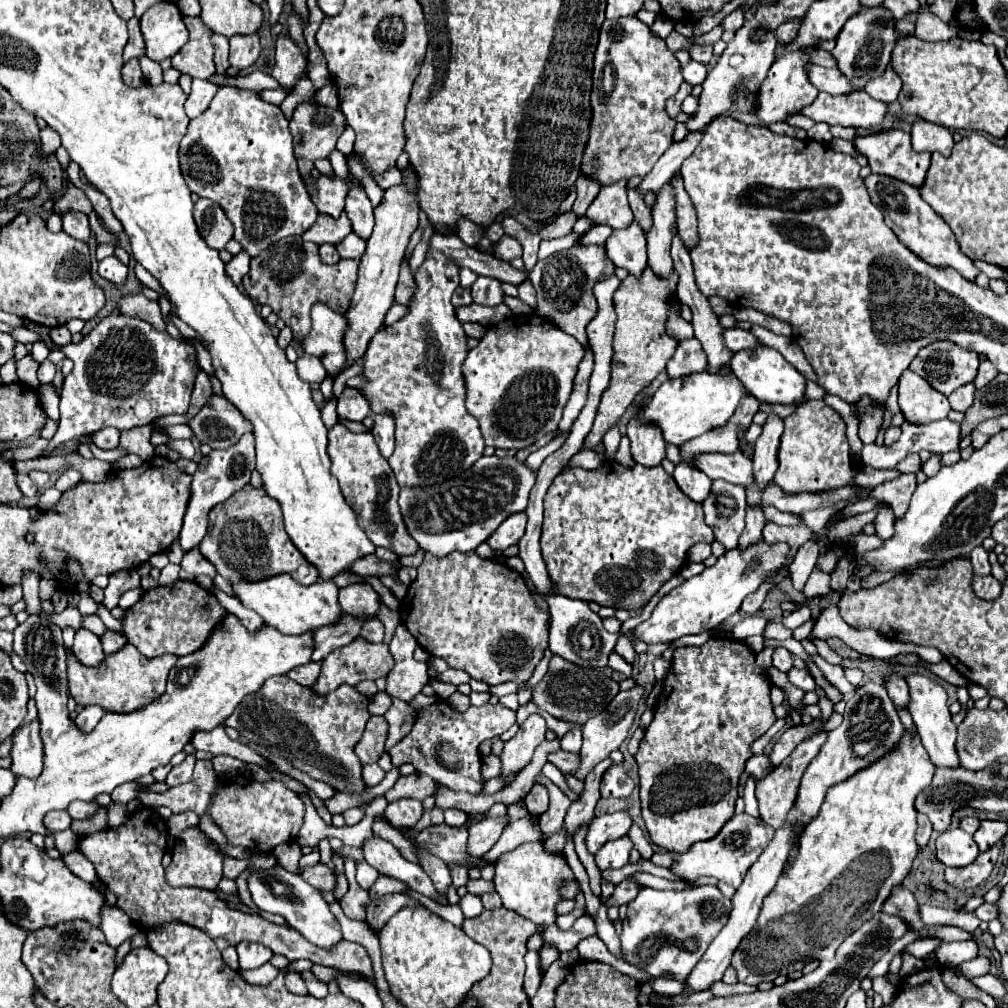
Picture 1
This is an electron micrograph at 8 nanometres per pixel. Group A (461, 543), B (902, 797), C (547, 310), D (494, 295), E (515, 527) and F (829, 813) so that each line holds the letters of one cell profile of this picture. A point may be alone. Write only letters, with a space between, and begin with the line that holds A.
A
B F
C
D
E

